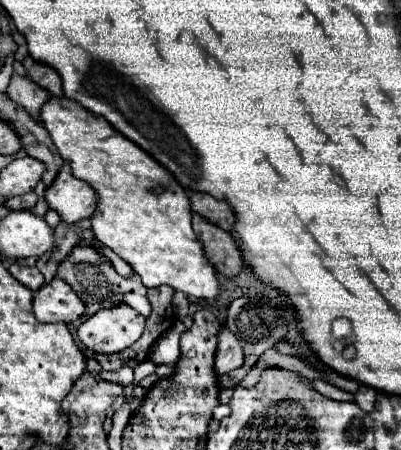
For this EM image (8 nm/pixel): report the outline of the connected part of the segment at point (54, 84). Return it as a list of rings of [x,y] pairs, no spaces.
[[[30,56],[24,58],[24,68],[26,68],[28,78],[32,82],[38,82],[38,86],[42,86],[44,90],[50,90],[52,96],[58,96],[58,98],[64,96],[62,94],[62,80],[60,80],[56,70],[52,70],[50,66],[44,66],[44,64],[36,62],[36,60],[32,60]]]

